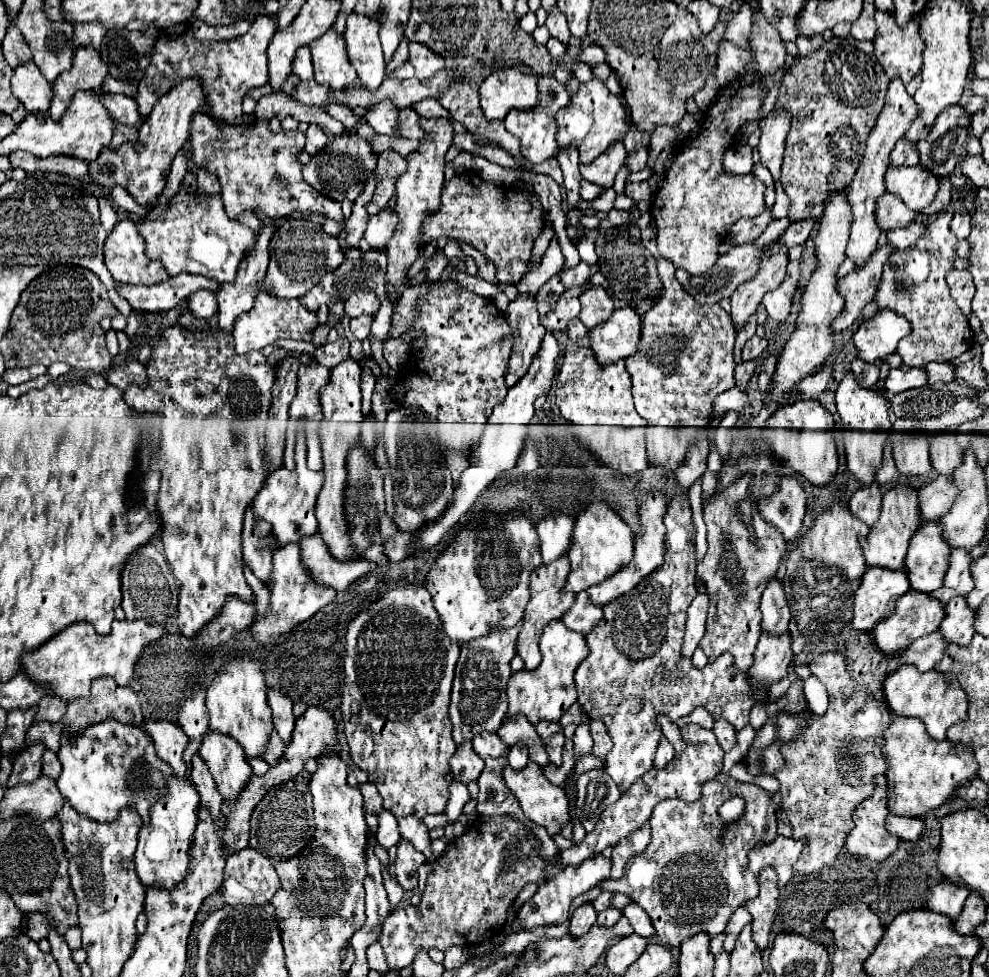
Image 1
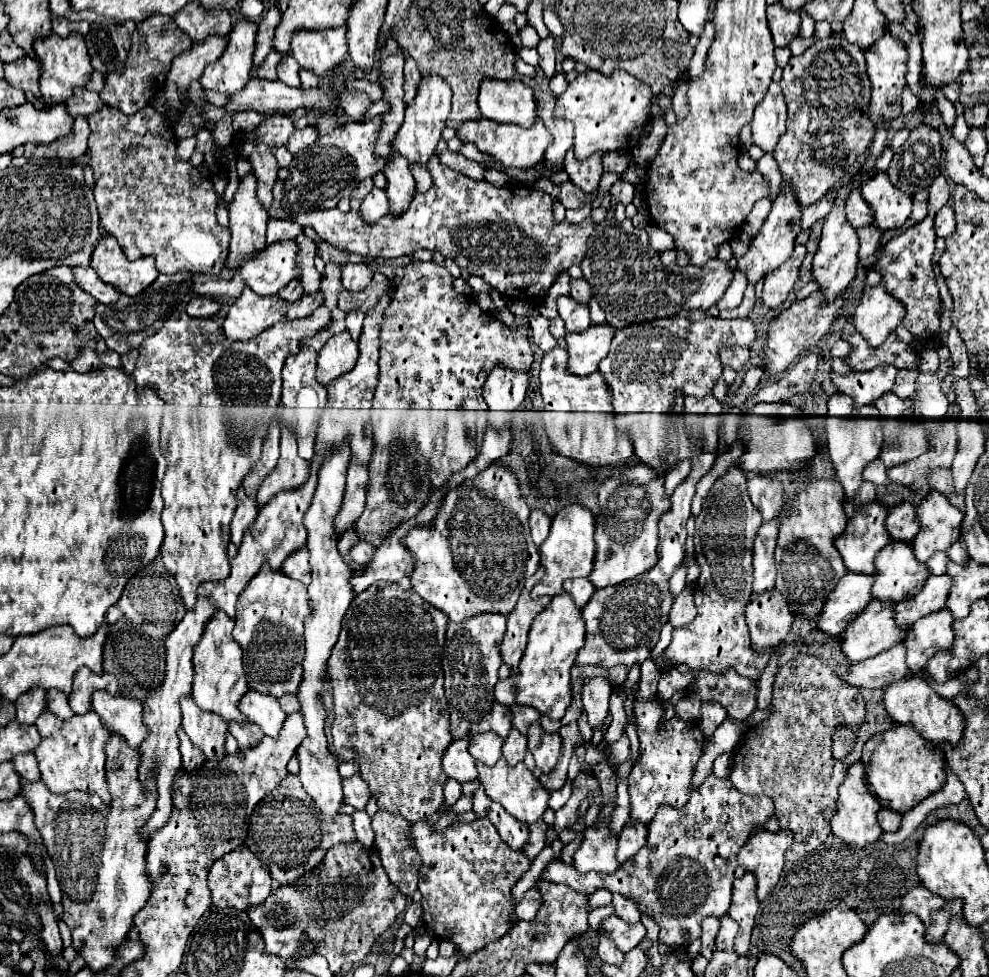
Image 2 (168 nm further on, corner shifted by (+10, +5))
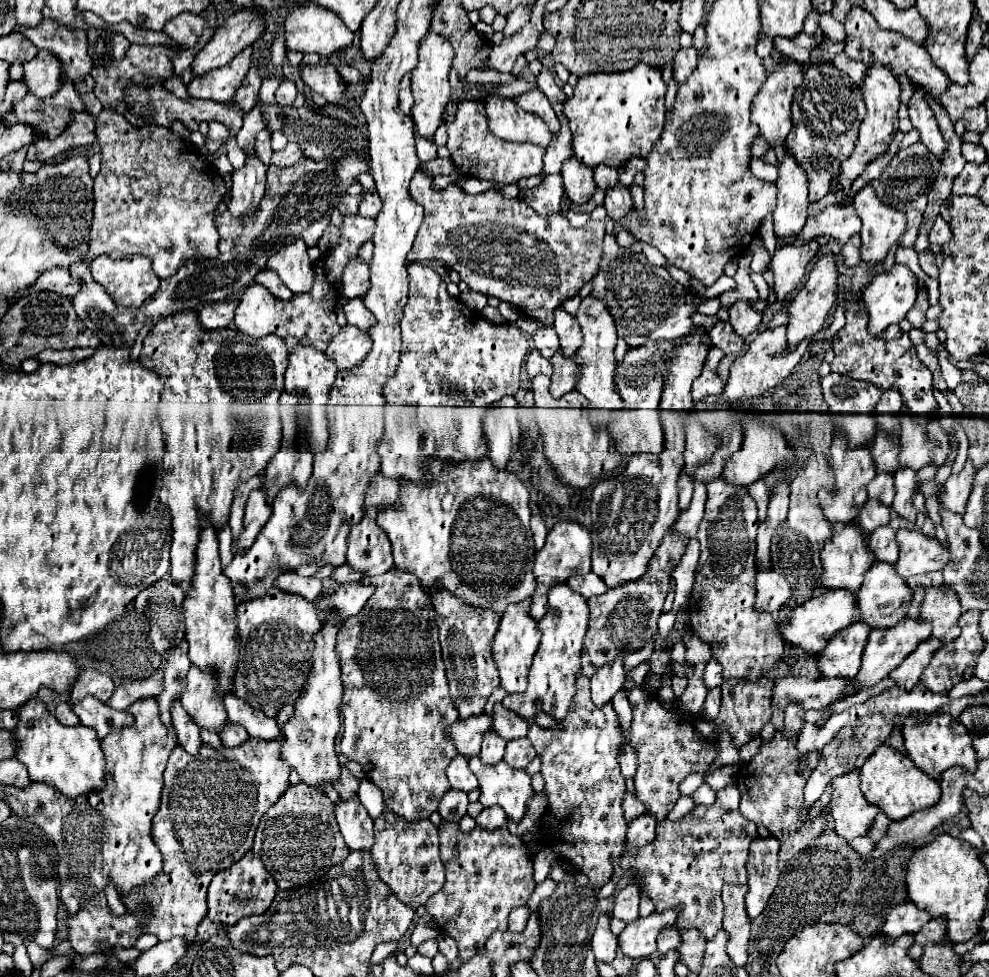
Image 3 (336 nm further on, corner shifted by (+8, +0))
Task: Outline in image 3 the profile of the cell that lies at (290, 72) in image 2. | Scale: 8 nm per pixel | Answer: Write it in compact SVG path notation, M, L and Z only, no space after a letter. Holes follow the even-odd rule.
M285 79L285 81L279 85L277 93L275 93L277 105L291 105L291 103L295 101L295 97L297 97L297 87L295 87L295 83L291 83L291 81Z

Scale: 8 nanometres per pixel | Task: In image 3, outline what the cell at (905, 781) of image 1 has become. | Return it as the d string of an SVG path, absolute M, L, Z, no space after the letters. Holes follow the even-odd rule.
M881 745L871 755L871 759L863 763L863 767L859 769L859 779L865 799L875 807L879 807L891 821L901 821L915 811L929 809L941 797L939 781L925 775L919 767L915 767L915 763L909 757L897 753L893 747L887 745Z

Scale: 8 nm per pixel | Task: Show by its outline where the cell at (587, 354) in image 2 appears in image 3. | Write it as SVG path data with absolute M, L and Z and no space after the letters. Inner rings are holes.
M561 351L555 357L551 357L551 365L553 365L553 377L549 391L555 399L559 399L561 395L573 391L577 383L579 365L575 363L575 357L563 357Z

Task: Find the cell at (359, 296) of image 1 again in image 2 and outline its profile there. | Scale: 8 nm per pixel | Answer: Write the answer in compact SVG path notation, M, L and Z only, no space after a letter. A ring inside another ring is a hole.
M345 264L343 268L343 288L349 292L361 292L371 282L373 272L367 264Z

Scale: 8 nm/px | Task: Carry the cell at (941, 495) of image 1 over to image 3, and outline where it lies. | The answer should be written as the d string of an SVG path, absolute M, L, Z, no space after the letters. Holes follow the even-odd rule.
M889 525L871 531L871 535L867 537L867 547L871 547L871 553L877 561L885 561L891 565L897 563L899 547L895 543L895 531Z

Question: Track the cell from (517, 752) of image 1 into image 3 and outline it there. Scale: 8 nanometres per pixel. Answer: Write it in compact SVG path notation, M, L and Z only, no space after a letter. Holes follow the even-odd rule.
M523 737L523 739L513 739L513 741L507 741L507 747L505 747L505 757L503 761L509 763L509 767L515 767L515 769L525 769L535 757L535 749L531 747L531 743Z

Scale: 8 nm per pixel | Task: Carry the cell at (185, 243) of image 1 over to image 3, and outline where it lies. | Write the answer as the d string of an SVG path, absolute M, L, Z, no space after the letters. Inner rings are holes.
M103 109L97 117L97 139L99 139L99 145L101 145L101 171L99 175L95 177L95 191L93 191L93 225L91 225L91 233L89 233L89 249L87 253L83 255L83 261L91 261L99 255L109 255L113 259L119 259L119 257L127 257L127 255L145 255L145 257L151 257L153 261L153 271L157 273L159 279L165 279L165 277L171 277L177 273L177 269L181 267L181 263L191 256L197 257L217 257L219 251L217 251L217 243L219 243L219 233L217 233L217 227L215 227L215 221L213 221L213 215L215 215L215 209L217 205L221 203L223 195L225 195L225 187L223 187L223 177L219 175L219 171L215 169L213 163L209 163L203 155L199 155L197 147L185 139L185 137L179 137L175 135L171 129L167 127L155 127L155 125L149 125L149 127L135 127L131 125L123 115L119 115L117 111L111 111L111 109Z

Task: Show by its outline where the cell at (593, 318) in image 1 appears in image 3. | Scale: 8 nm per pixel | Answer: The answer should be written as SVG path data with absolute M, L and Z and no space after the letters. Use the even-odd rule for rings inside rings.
M563 307L555 311L555 333L559 335L563 355L571 357L581 347L581 329L575 317L571 317Z

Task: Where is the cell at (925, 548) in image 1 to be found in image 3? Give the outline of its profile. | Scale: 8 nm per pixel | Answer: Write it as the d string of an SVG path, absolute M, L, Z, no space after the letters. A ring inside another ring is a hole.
M875 561L863 577L863 585L855 595L855 603L859 607L859 621L865 623L871 631L879 627L895 627L895 623L899 623L909 609L909 603L913 599L911 587L907 587L905 581L895 573L893 565L883 561Z

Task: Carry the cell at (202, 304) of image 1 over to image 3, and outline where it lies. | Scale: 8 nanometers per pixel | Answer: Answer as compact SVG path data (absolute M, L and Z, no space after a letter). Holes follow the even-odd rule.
M219 301L209 303L199 311L199 321L205 329L223 329L233 321L237 301Z

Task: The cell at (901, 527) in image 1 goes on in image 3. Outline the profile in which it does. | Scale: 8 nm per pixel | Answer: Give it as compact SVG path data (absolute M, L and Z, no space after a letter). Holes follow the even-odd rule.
M843 525L823 547L823 573L819 587L857 591L863 583L863 573L873 565L875 557L867 549L859 525Z

